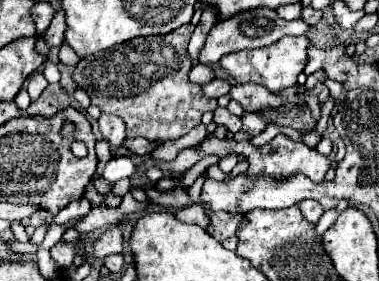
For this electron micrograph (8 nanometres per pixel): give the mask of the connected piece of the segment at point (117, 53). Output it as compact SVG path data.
M188 23L168 35L136 37L116 49L96 53L96 57L84 57L74 67L72 79L90 95L92 105L98 105L102 113L124 119L128 137L174 141L200 125L206 111L218 107L216 99L202 95L202 85L188 79L188 73L194 67L188 55L188 41L194 27L194 23Z

